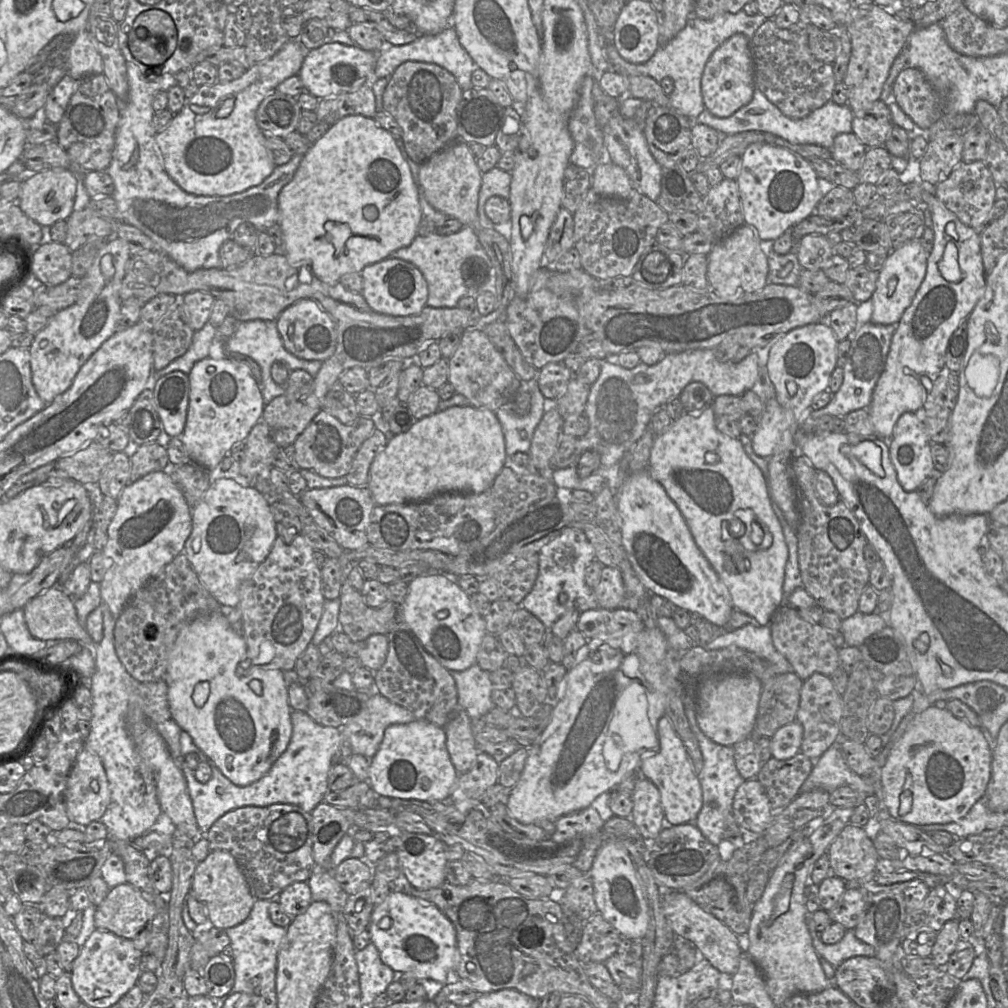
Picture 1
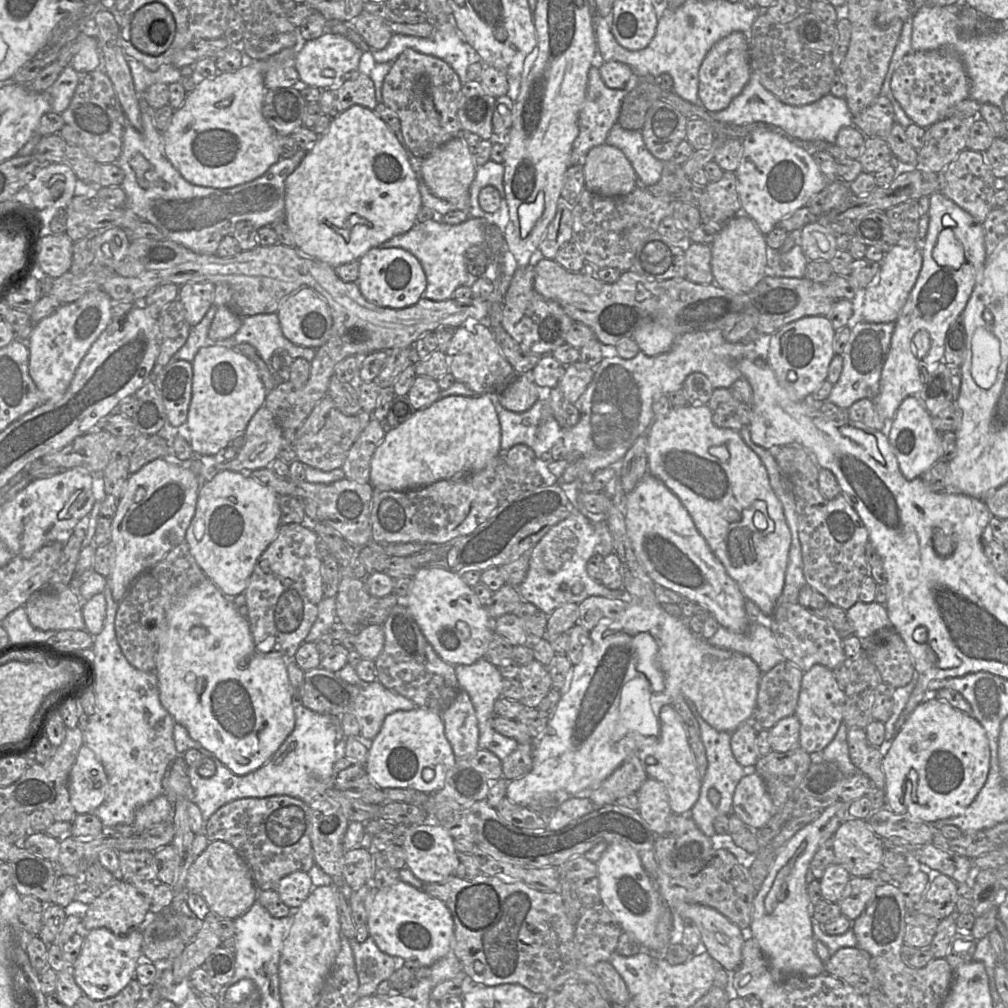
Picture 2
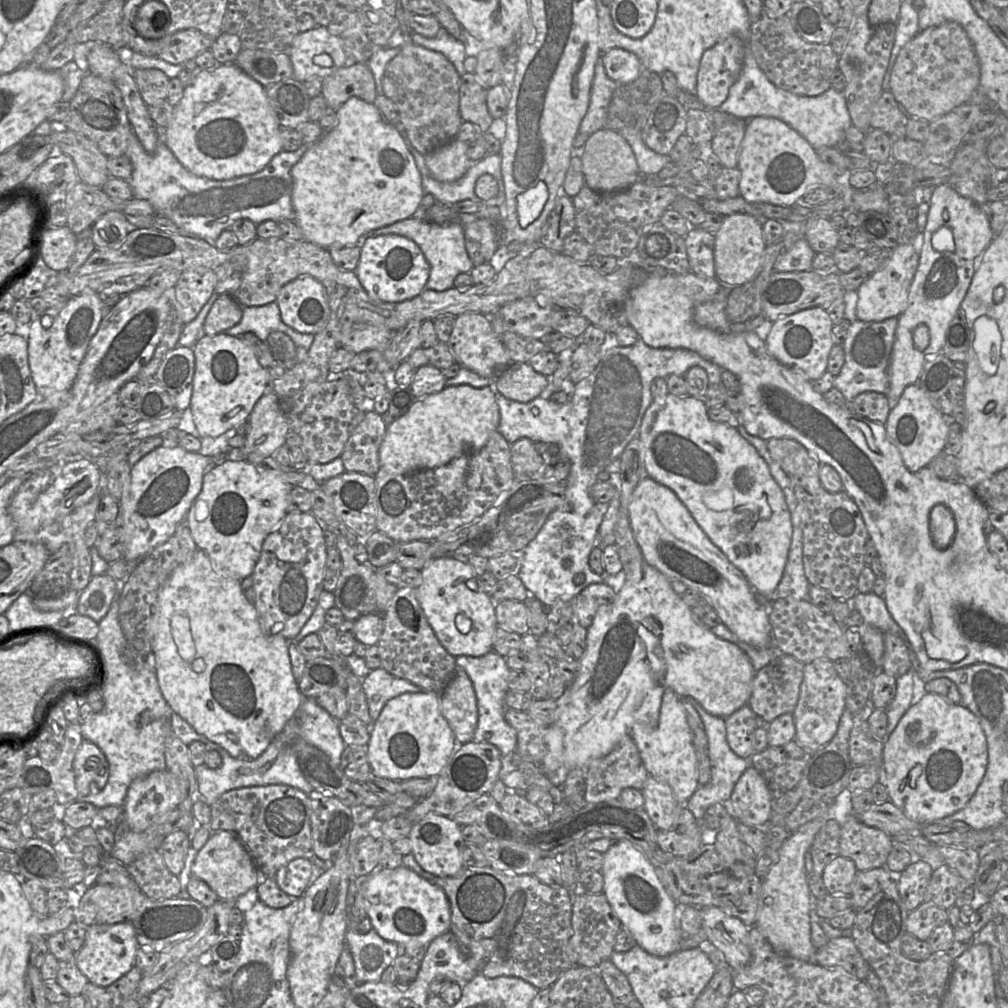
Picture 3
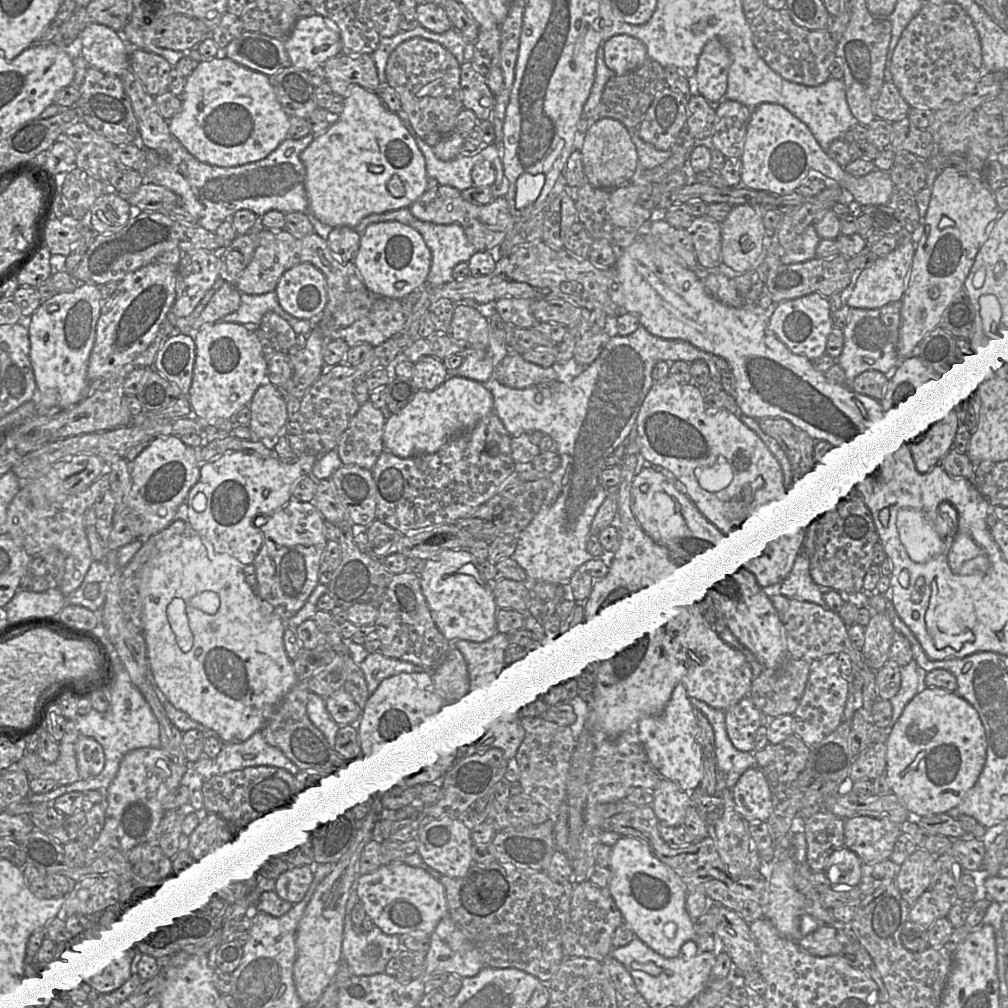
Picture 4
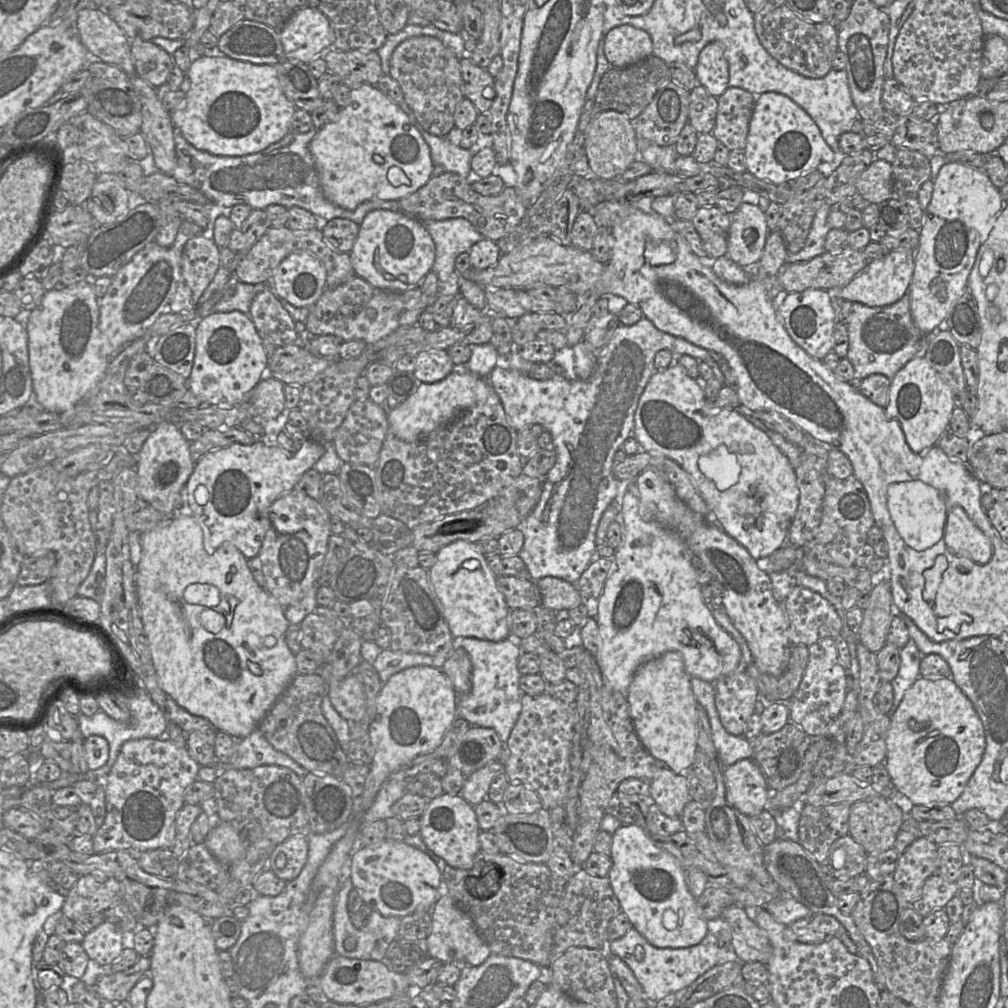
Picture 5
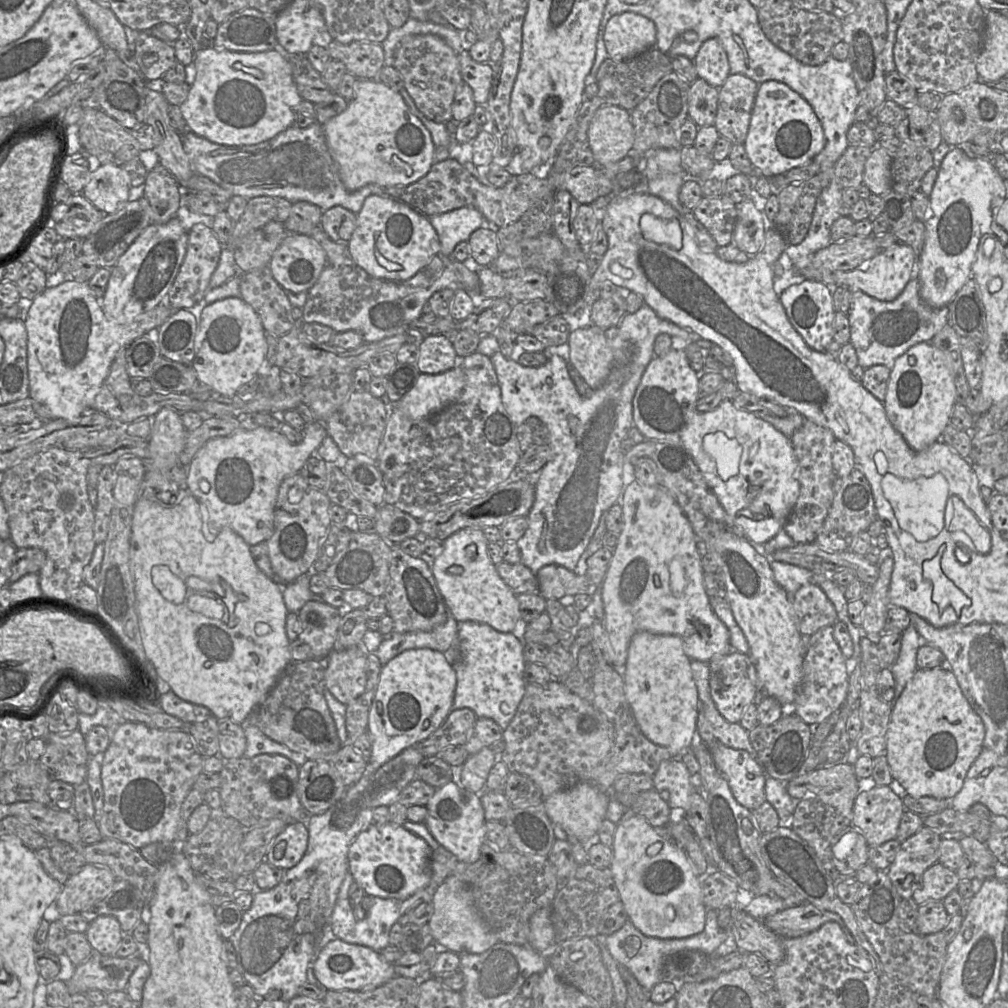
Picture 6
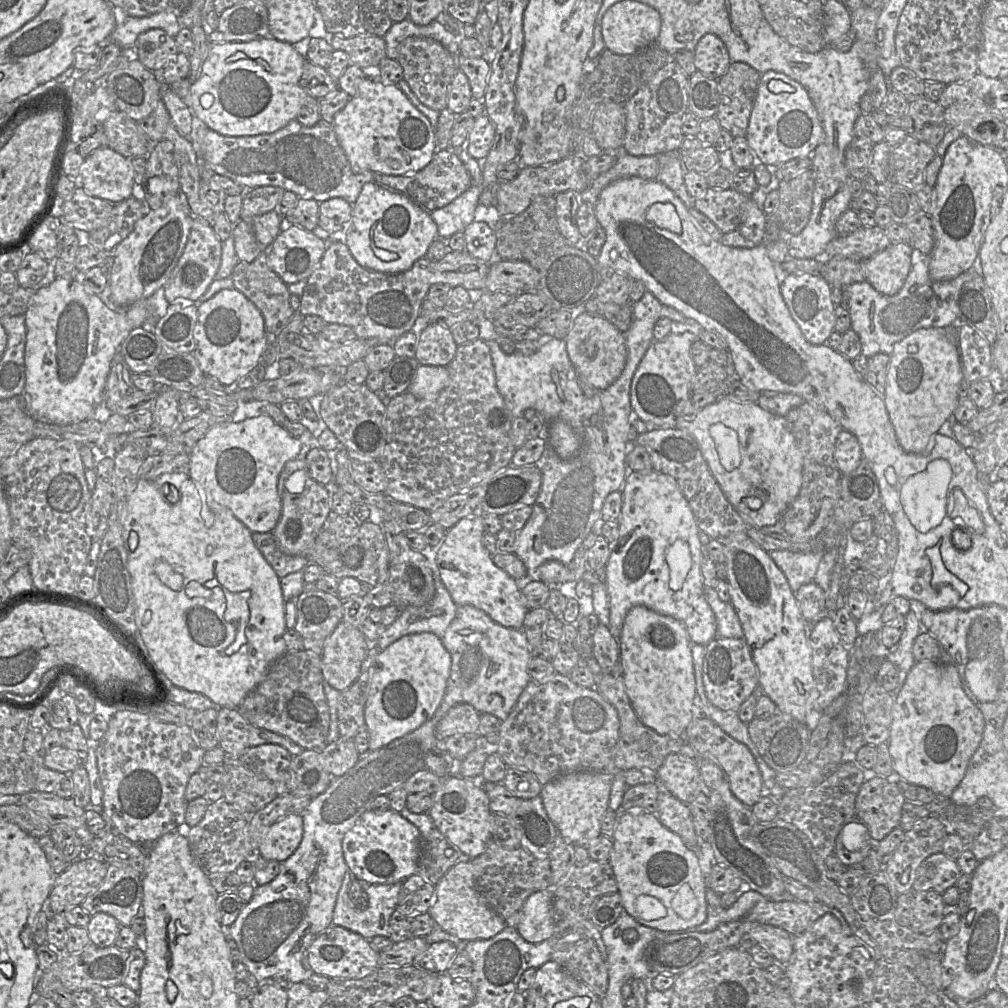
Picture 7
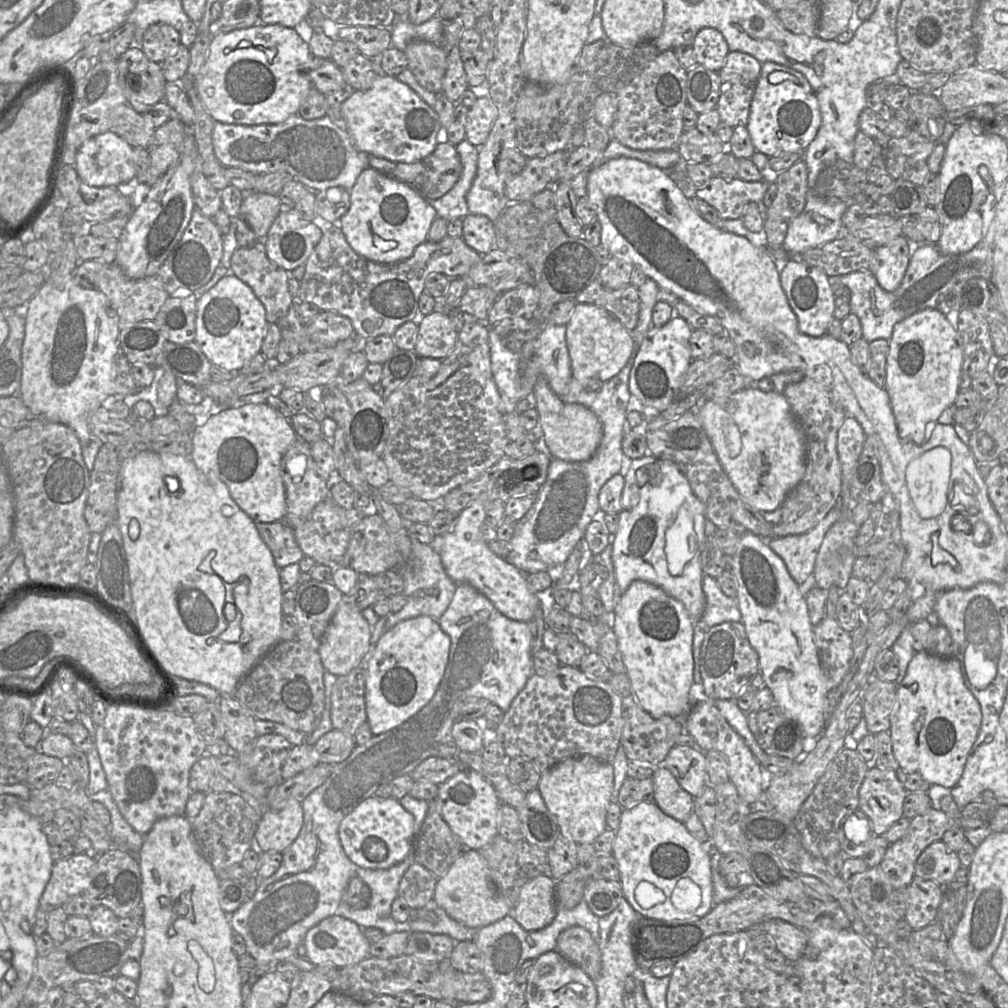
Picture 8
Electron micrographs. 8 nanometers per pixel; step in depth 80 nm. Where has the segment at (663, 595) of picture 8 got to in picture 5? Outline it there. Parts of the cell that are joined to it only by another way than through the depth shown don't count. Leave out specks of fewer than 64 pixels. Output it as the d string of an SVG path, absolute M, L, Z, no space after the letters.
M669 651L642 664L633 676L626 700L635 732L646 750L674 773L690 771L698 749L697 701L682 655Z

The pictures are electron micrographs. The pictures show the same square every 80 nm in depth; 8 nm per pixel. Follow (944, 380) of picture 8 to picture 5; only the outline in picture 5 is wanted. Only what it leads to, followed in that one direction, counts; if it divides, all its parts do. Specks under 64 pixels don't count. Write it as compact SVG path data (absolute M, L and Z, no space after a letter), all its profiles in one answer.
M914 357L891 379L889 403L885 409L890 419L896 420L905 435L910 449L919 454L935 445L949 428L955 408L953 393L925 357Z

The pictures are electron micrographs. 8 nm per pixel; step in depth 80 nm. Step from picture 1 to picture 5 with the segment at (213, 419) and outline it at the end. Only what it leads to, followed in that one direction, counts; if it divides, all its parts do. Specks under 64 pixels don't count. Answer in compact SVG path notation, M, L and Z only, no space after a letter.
M237 310L231 312L212 312L197 323L195 357L191 374L188 379L188 389L203 403L217 405L222 408L231 408L240 404L244 396L252 392L257 384L261 381L261 375L266 368L268 368L268 356L263 346L262 337L257 331L249 314Z

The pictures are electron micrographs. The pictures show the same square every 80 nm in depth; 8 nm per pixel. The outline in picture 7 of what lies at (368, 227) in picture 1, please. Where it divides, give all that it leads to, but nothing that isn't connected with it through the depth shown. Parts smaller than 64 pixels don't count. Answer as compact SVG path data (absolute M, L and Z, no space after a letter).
M365 77L358 85L356 94L335 115L332 123L336 137L355 174L373 171L385 175L413 175L429 164L435 154L435 129L400 90L379 79Z

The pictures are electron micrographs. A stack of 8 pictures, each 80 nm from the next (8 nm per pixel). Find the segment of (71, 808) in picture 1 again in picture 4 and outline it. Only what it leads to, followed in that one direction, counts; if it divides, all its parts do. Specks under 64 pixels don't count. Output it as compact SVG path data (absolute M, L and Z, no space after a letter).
M81 737L76 744L77 767L81 780L99 775L106 762L102 745L94 738Z

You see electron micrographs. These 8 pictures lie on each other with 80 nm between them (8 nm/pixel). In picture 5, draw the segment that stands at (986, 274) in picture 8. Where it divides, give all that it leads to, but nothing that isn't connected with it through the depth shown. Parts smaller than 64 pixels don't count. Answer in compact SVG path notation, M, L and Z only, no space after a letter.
M909 291L899 301L883 307L869 307L859 302L852 303L848 323L849 348L847 358L854 368L854 377L859 381L872 374L883 374L892 379L912 358L924 357L934 338L934 333L924 334L916 326L910 309Z

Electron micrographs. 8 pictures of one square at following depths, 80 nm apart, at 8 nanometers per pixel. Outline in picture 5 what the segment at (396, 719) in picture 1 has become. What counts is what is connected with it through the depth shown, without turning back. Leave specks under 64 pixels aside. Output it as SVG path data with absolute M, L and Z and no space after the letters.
M387 648L381 650L373 663L382 686L392 675L415 666L432 666L432 658L425 654L392 651Z

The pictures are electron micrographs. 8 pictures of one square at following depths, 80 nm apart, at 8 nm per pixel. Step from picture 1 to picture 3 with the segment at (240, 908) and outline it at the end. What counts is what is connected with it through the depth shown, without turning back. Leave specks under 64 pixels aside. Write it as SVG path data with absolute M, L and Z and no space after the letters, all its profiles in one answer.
M217 831L211 833L205 845L196 852L193 865L191 867L191 875L204 881L216 893L218 899L235 903L235 901L245 894L249 889L256 888L261 881L263 875L259 875L257 868L251 857L249 856L244 845L238 836L230 831Z

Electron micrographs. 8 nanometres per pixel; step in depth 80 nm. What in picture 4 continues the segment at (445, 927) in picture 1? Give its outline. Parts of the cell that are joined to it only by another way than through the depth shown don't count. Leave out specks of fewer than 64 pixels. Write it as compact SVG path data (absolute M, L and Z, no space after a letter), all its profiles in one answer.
M395 861L359 875L357 894L365 912L385 934L431 936L439 921L449 914L443 884L420 867Z

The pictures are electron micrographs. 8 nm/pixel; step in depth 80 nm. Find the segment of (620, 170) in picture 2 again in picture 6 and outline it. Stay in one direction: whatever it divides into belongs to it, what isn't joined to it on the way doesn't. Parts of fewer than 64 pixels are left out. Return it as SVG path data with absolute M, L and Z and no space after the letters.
M613 105L600 107L591 118L587 144L598 167L629 156L634 144L630 112Z

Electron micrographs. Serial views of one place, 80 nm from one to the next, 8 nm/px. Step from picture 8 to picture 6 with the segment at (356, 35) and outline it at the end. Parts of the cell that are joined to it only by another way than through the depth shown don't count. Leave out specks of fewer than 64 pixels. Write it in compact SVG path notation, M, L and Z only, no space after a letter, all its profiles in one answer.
M332 40L327 47L330 58L341 61L357 79L375 80L384 64L381 43L356 41L342 44Z

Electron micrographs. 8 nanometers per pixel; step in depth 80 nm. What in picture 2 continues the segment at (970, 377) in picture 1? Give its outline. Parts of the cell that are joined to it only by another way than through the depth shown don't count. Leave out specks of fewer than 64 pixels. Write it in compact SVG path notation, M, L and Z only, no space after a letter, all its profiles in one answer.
M979 327L973 336L971 375L982 389L989 389L996 381L1001 362L1000 343L987 327Z

